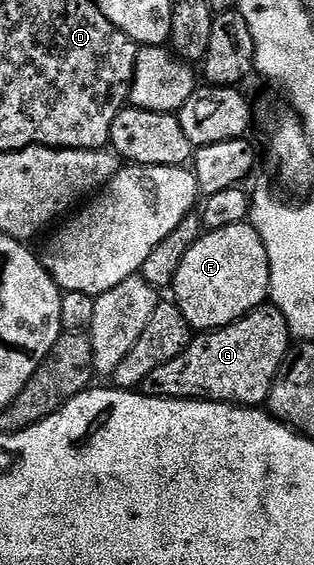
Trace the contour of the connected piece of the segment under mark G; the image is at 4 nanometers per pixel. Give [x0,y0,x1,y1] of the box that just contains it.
[140,305,292,408]

